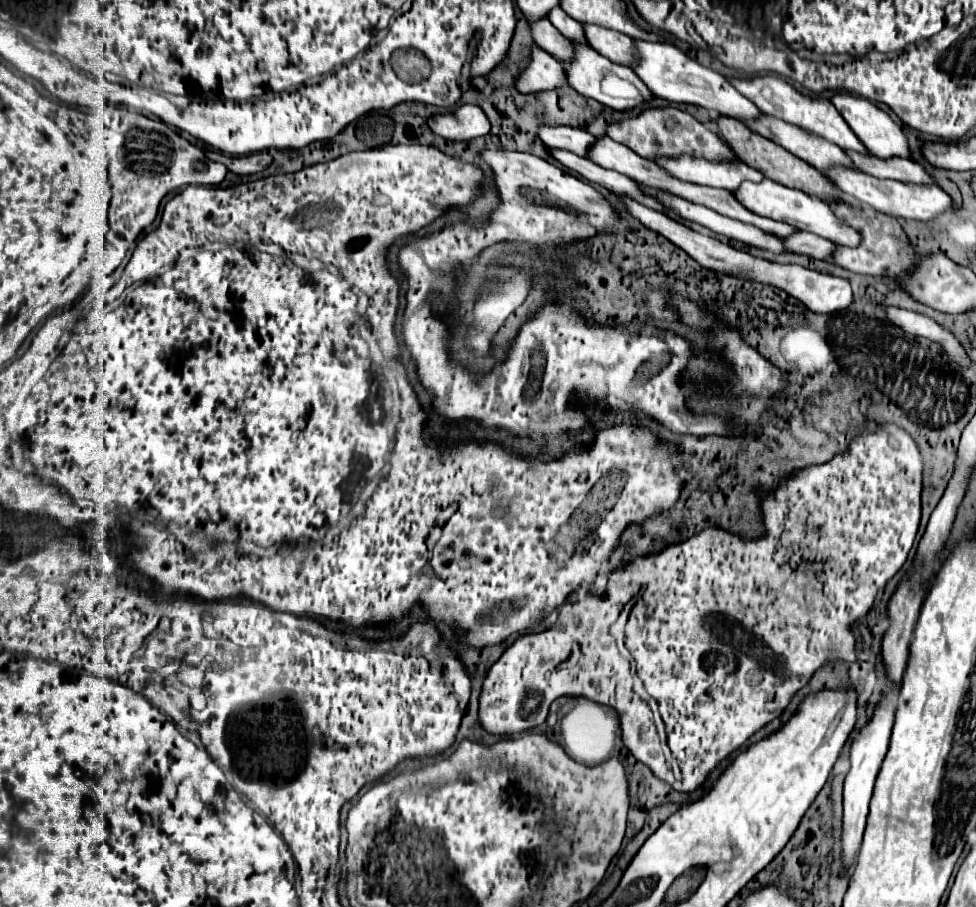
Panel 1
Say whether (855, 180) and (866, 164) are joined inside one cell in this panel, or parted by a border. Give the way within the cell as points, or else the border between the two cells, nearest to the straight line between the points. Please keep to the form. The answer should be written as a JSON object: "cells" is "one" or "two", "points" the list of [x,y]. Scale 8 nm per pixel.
{"cells":"two","points":[[854,168],[856,170],[863,171],[863,173],[874,175],[878,178],[896,179],[899,181],[909,182],[912,184],[936,184]]}

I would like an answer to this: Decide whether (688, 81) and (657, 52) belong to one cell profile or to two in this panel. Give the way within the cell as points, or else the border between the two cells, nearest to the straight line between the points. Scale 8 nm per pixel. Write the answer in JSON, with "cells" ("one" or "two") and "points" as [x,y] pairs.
{"cells":"one","points":[[671,59]]}

